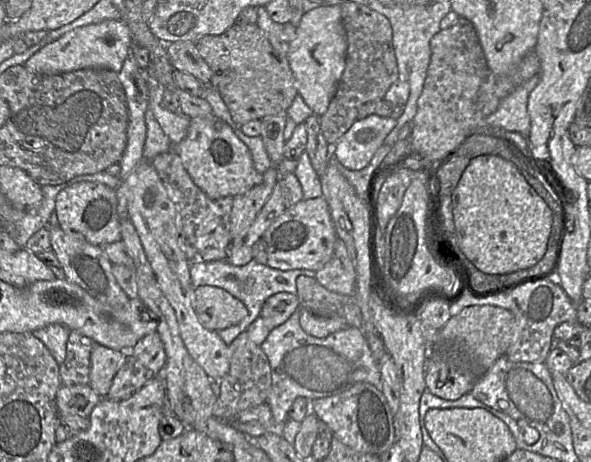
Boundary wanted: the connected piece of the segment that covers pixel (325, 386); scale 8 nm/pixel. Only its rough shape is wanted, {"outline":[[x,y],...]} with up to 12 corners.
{"outline":[[300,309],[260,345],[271,369],[267,429],[293,444],[296,398],[380,389],[360,328],[304,332]]}

